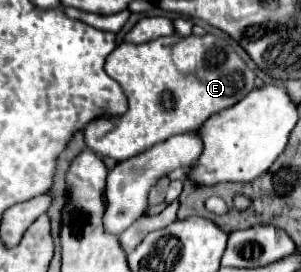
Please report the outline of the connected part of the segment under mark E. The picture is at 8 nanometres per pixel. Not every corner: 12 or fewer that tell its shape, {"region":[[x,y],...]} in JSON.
{"region":[[222,37],[122,43],[104,69],[124,115],[84,127],[126,161],[254,89]]}

